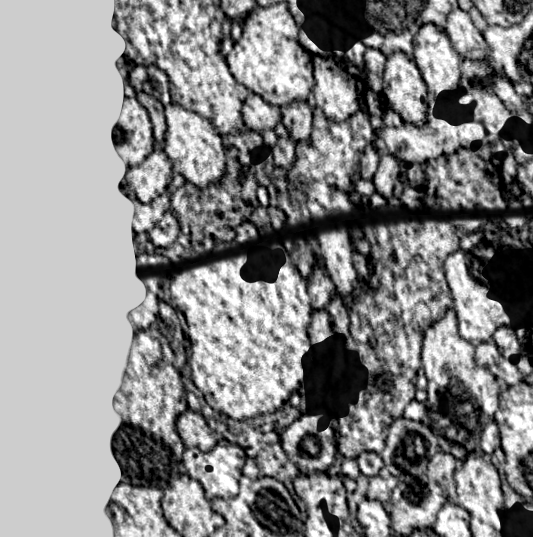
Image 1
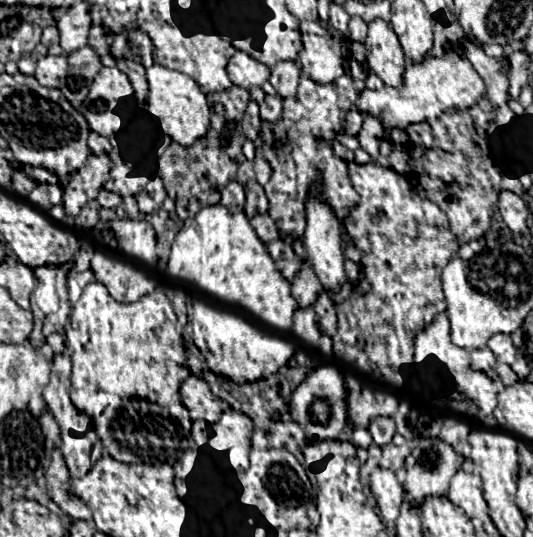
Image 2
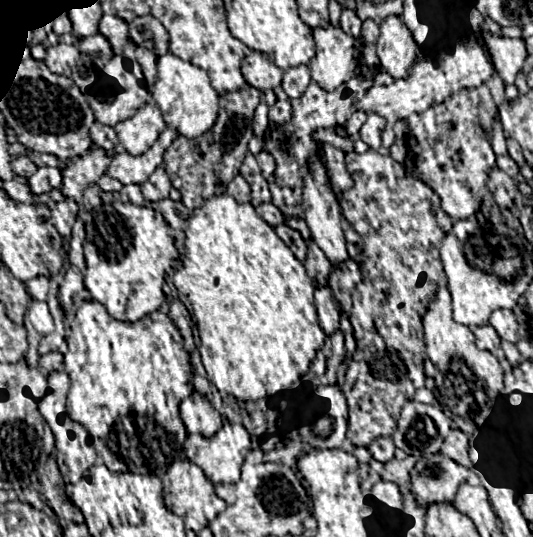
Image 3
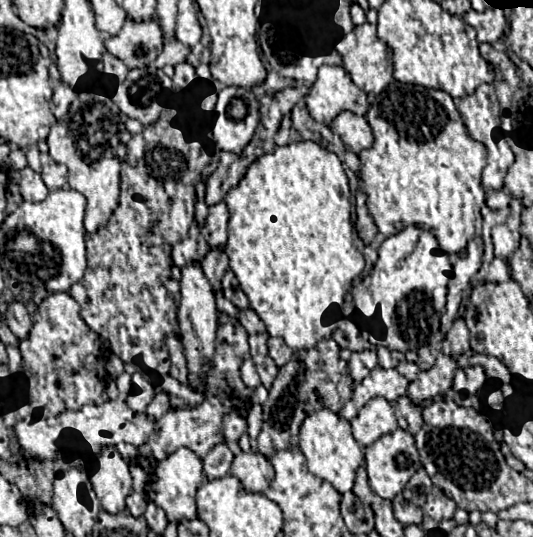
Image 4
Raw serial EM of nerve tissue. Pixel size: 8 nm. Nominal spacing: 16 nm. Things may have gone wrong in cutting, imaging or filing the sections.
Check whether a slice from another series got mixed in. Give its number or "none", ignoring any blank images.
none

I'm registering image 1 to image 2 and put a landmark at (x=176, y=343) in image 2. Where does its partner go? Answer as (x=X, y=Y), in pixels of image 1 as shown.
(x=174, y=380)

